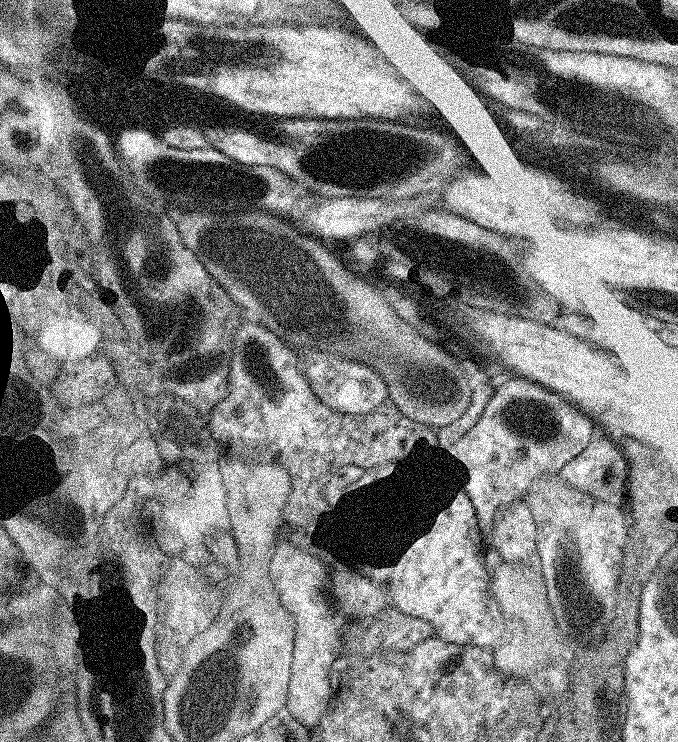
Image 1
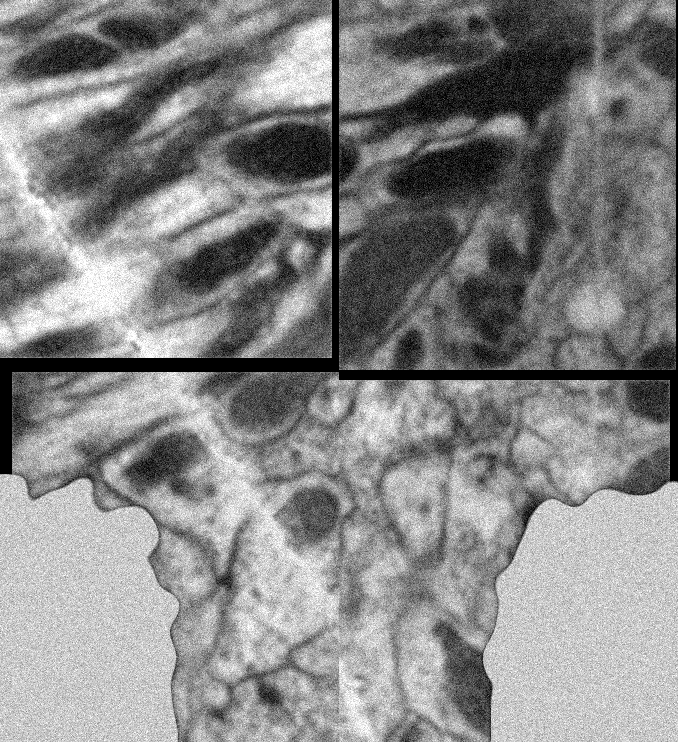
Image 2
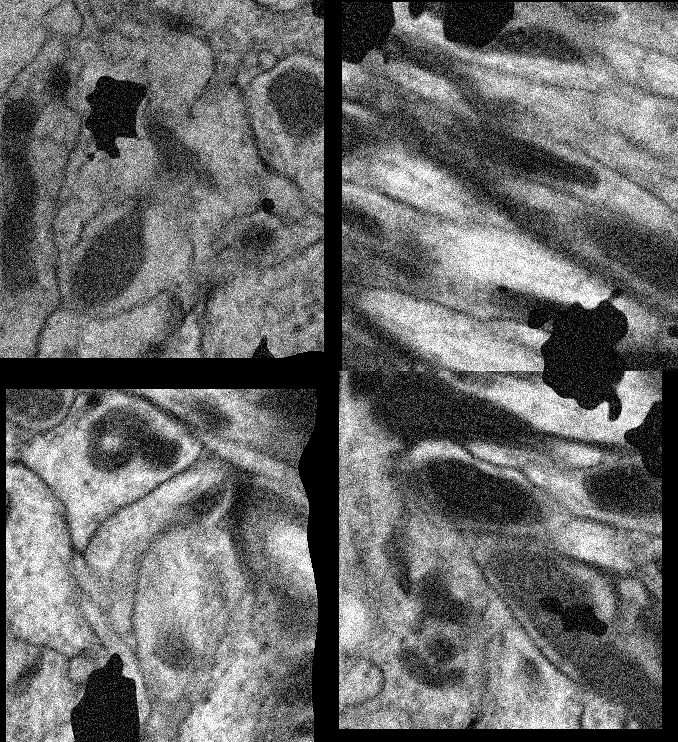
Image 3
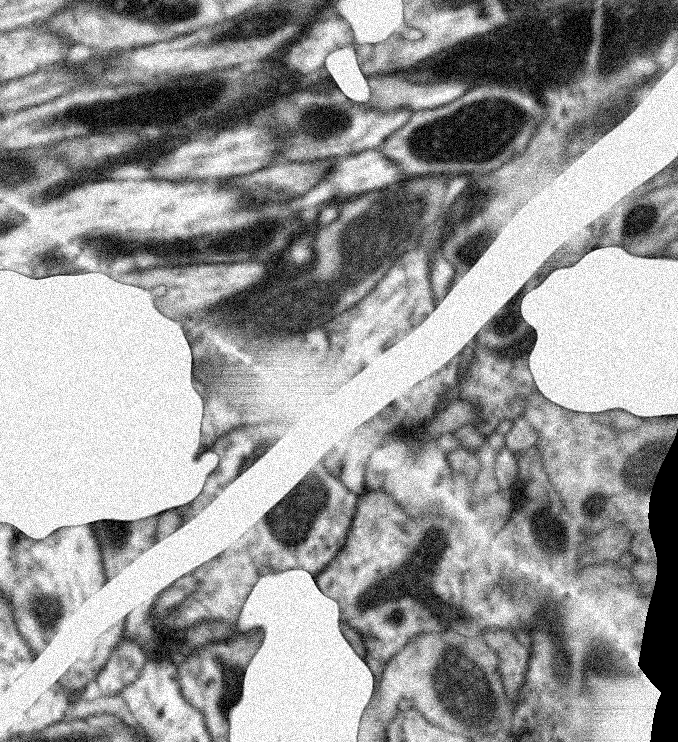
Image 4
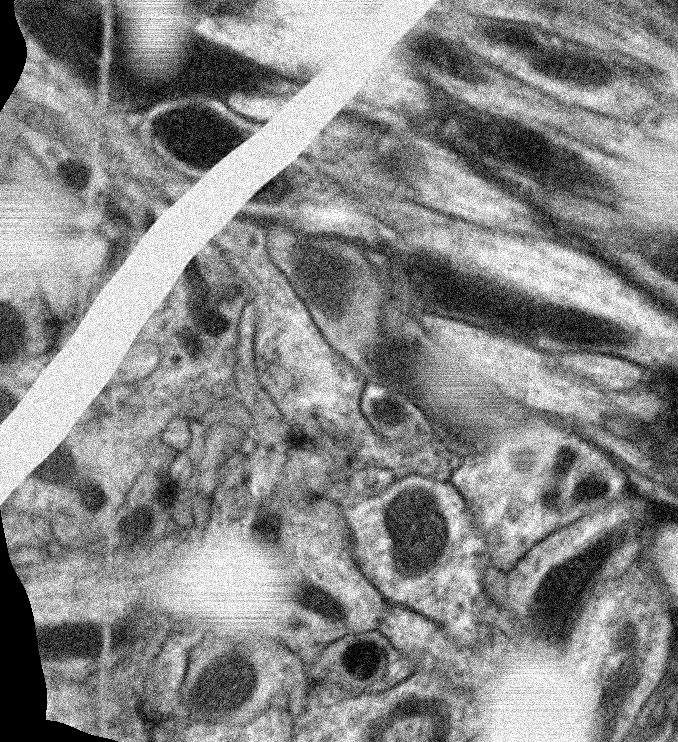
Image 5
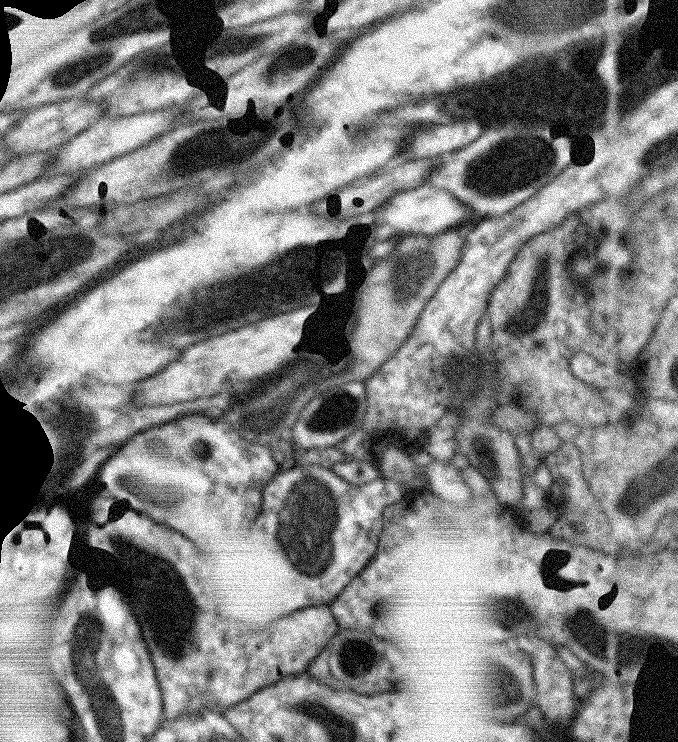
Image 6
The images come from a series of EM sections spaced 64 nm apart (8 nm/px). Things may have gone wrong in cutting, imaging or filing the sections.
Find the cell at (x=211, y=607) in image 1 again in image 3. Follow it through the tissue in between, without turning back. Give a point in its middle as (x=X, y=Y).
(x=85, y=201)

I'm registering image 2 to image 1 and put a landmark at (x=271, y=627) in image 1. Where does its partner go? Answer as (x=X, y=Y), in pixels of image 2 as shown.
(x=415, y=630)

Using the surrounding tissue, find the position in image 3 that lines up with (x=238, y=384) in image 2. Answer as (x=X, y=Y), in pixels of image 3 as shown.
(x=393, y=355)

